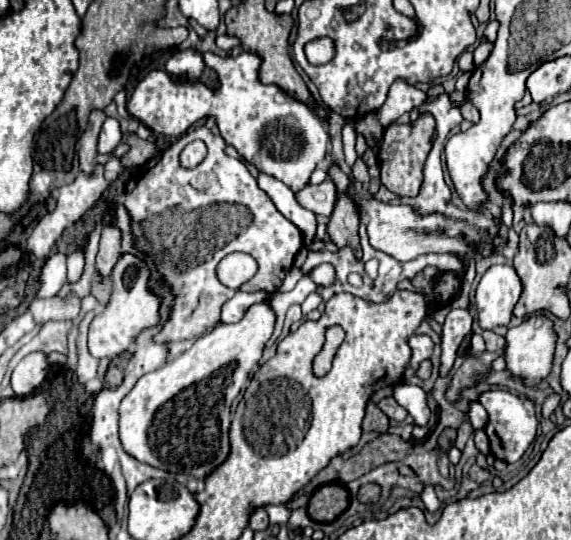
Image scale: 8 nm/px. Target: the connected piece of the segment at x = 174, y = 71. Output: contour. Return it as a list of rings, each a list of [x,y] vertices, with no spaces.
[[[197,47],[177,49],[167,61],[167,73],[179,79],[199,79],[203,67],[203,57]]]

